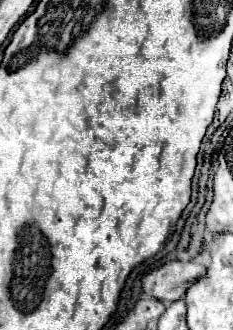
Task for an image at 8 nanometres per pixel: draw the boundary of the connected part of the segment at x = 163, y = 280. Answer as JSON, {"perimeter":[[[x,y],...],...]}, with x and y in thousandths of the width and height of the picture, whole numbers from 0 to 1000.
{"perimeter":[[[730,791],[618,833],[609,845],[618,894],[670,900],[704,918],[764,912],[798,888],[798,876],[833,852],[850,852],[850,839],[867,839],[867,827],[884,827],[884,809],[858,797]]]}

